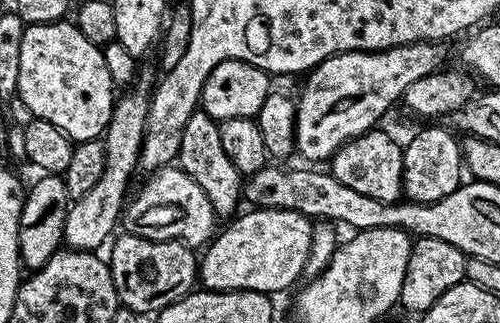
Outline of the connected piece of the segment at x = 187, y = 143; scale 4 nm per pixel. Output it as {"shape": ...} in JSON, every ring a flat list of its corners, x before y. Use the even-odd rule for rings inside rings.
{"shape":[[196,110,188,117,188,125,184,125,184,137,180,137,180,149,176,160,177,166,188,172,204,189,204,197,212,205,215,216,233,216,239,210,239,201,243,198,244,177,228,161,228,153,224,153,224,145,220,142,219,120,214,119,204,110]]}

